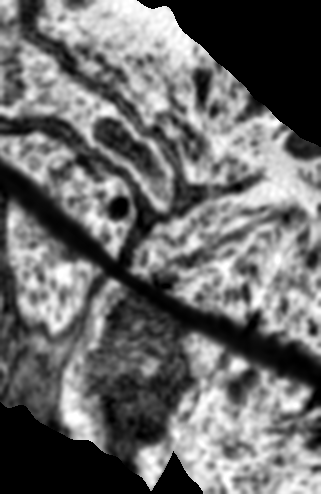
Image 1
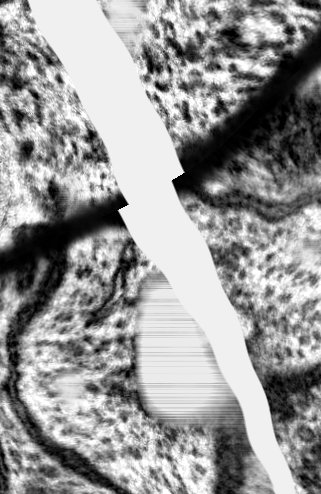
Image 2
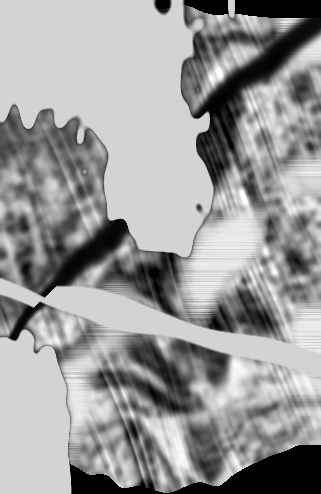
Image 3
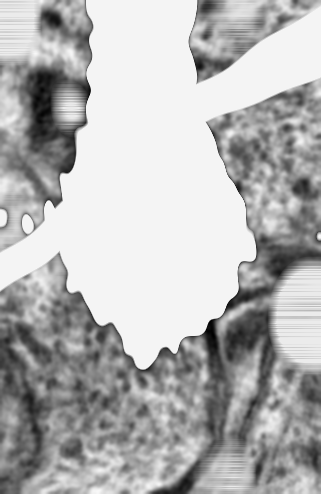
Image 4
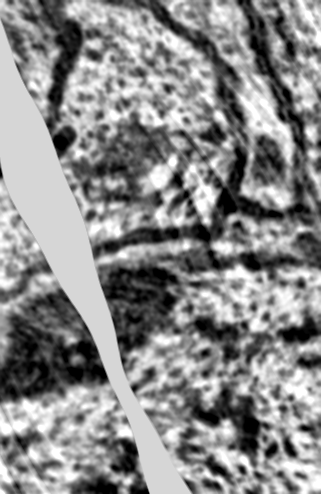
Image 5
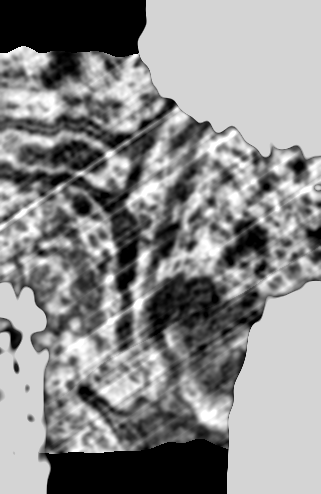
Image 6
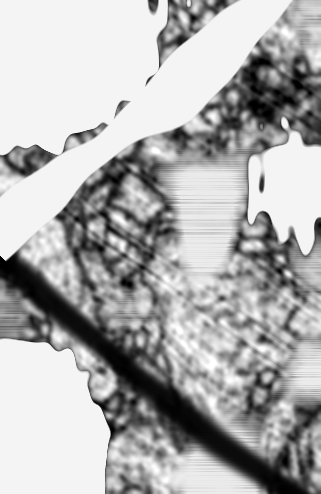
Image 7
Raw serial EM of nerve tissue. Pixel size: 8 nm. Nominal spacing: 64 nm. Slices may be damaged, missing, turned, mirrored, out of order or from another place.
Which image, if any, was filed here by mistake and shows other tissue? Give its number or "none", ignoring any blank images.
7

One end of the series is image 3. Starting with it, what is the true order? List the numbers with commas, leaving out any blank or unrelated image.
3, 2, 4, 5, 6, 1

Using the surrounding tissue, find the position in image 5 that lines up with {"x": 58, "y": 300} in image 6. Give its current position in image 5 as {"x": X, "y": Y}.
{"x": 118, "y": 168}

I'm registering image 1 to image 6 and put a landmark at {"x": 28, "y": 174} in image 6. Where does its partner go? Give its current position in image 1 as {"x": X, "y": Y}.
{"x": 96, "y": 153}

